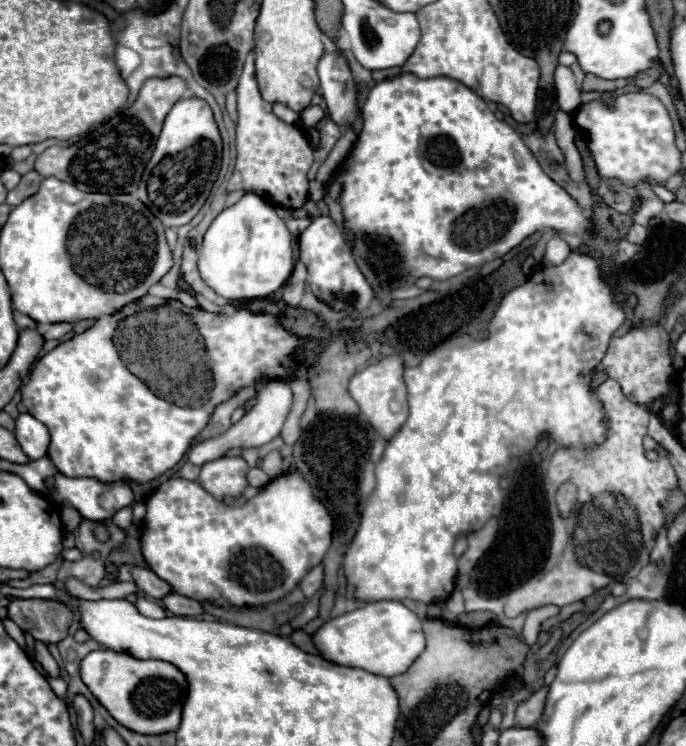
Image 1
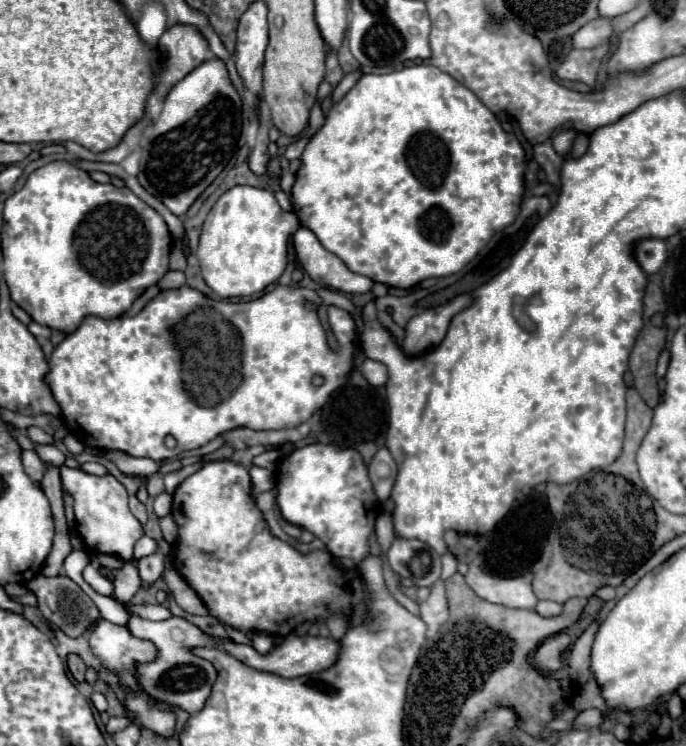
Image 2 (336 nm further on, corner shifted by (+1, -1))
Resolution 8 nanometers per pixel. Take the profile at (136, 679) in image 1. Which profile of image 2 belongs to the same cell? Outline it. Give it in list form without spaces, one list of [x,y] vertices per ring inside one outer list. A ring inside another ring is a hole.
[[[131,615],[127,627],[131,629],[131,633],[135,637],[151,639],[157,645],[157,651],[159,651],[157,661],[139,665],[139,669],[137,669],[141,689],[145,693],[149,693],[153,699],[171,703],[173,707],[185,709],[187,713],[201,711],[209,693],[211,693],[211,687],[217,679],[217,671],[215,671],[211,661],[197,657],[193,653],[193,647],[195,645],[209,645],[209,647],[215,647],[215,649],[223,649],[223,641],[227,641],[227,639],[207,635],[197,625],[189,623],[183,617],[175,617],[175,615],[165,619],[165,621],[147,621],[147,619]]]

